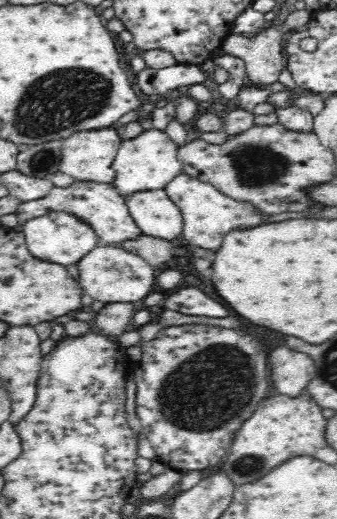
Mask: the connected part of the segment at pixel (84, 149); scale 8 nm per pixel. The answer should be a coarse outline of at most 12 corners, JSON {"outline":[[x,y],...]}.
{"outline":[[115,126],[61,141],[59,170],[112,183],[123,138]]}

